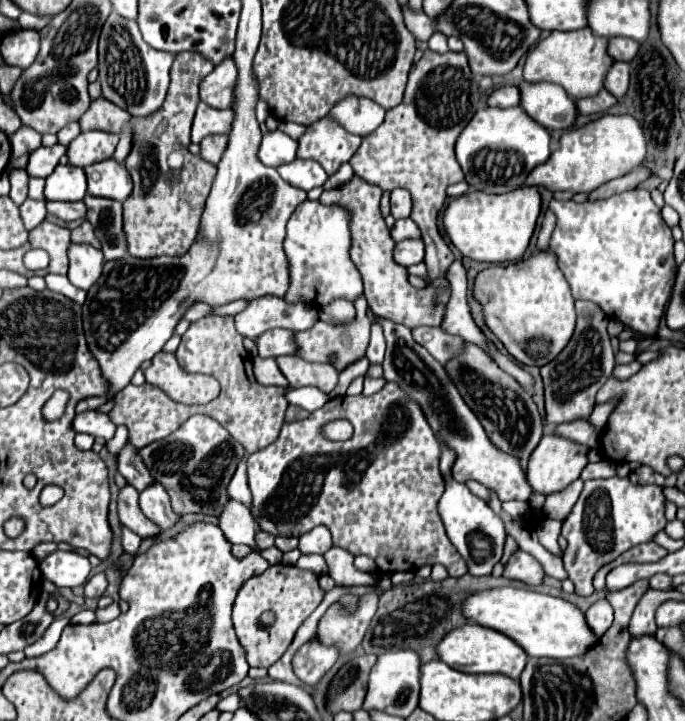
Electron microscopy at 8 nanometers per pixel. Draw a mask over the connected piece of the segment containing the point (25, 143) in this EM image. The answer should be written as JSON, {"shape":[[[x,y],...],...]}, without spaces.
{"shape":[[[20,126],[12,136],[10,136],[10,144],[12,144],[12,156],[22,156],[26,152],[32,152],[40,146],[42,134],[38,134],[34,128],[30,126]]]}

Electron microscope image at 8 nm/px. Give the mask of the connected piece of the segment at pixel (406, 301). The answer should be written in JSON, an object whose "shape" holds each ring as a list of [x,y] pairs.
{"shape":[[[354,176],[352,182],[348,182],[344,188],[338,190],[326,190],[320,196],[322,204],[342,204],[348,210],[352,210],[352,262],[362,274],[364,280],[364,294],[368,300],[370,310],[376,316],[390,318],[392,322],[404,324],[408,328],[414,326],[440,326],[444,316],[444,304],[448,302],[450,292],[440,292],[434,288],[418,290],[408,282],[408,272],[404,266],[400,266],[394,260],[394,246],[396,242],[390,236],[390,230],[384,224],[384,218],[380,214],[380,198],[382,190],[378,186],[370,186],[368,182],[362,182],[362,178]]]}

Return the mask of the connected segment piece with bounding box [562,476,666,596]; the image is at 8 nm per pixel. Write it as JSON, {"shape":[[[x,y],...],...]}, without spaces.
{"shape":[[[618,476],[586,480],[578,502],[562,524],[562,536],[568,540],[568,548],[564,552],[564,568],[568,578],[574,582],[574,592],[578,596],[590,596],[594,592],[592,578],[606,562],[618,558],[622,552],[636,544],[650,542],[652,536],[666,526],[664,506],[666,496],[660,486],[640,486],[632,484],[628,478]]]}

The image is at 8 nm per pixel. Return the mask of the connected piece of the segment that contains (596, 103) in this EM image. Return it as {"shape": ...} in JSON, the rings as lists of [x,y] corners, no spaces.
{"shape":[[[602,90],[598,92],[594,98],[584,98],[584,100],[578,100],[576,106],[578,106],[578,112],[580,114],[604,114],[608,108],[612,108],[616,104],[616,98],[608,92],[608,90]]]}

